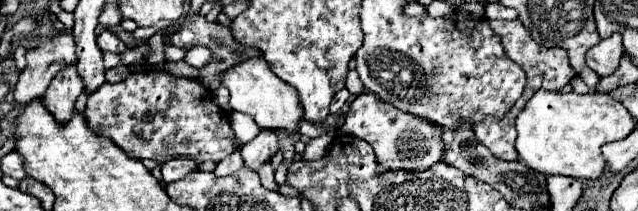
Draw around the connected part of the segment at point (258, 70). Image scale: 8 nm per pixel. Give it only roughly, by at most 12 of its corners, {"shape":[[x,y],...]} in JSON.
{"shape":[[265,59],[219,75],[229,107],[261,129],[297,131],[297,91]]}

